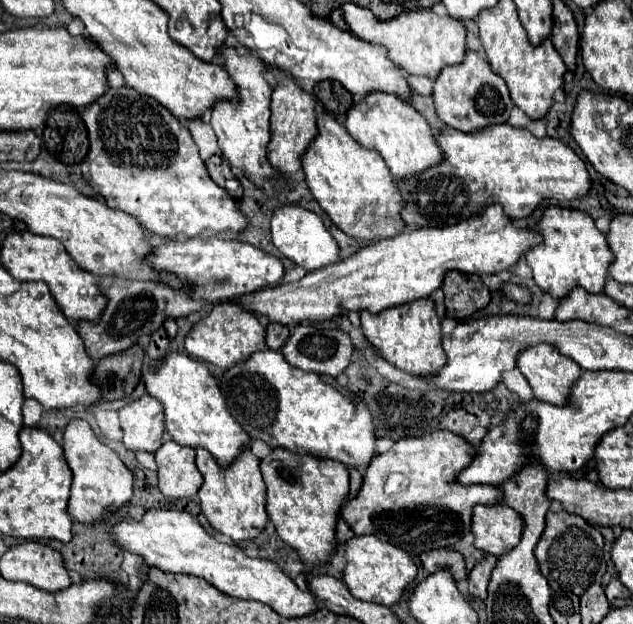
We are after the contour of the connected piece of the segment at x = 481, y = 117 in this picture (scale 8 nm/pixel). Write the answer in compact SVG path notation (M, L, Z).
M470 50L462 64L446 66L436 78L434 104L440 120L460 132L476 132L494 124L504 124L508 122L510 110L514 108L504 78L494 74L490 70L490 64Z

